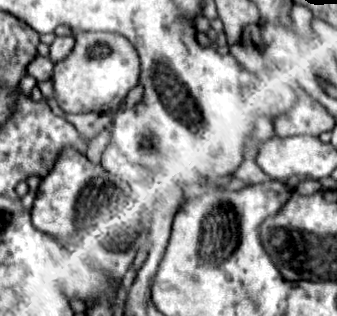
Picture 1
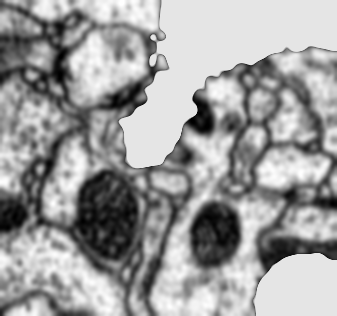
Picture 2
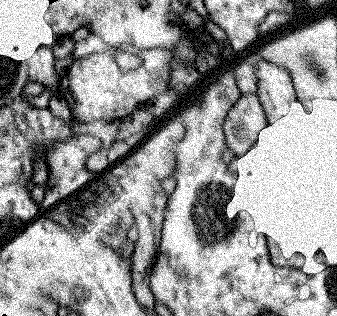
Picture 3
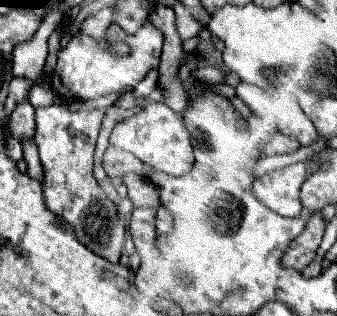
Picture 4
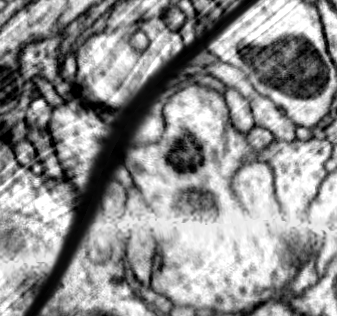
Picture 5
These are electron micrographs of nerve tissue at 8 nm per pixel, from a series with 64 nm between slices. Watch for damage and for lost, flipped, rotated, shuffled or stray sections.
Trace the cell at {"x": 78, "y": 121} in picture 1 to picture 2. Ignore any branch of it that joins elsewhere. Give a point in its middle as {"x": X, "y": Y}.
{"x": 97, "y": 123}

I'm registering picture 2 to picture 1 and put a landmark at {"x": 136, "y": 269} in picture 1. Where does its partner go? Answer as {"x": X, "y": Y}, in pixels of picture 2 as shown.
{"x": 129, "y": 275}

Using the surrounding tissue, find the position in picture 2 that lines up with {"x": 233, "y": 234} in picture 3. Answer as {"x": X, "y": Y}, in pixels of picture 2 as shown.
{"x": 234, "y": 249}

